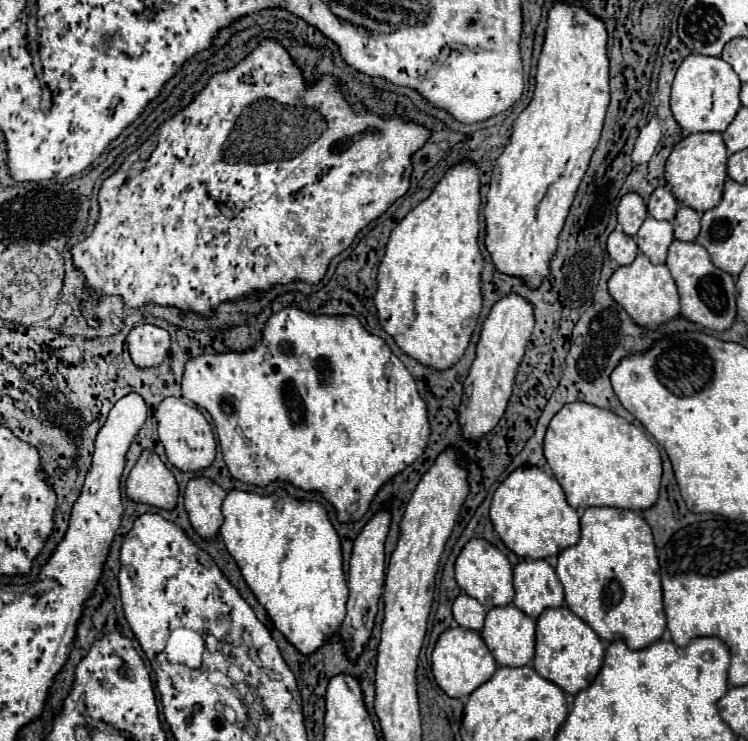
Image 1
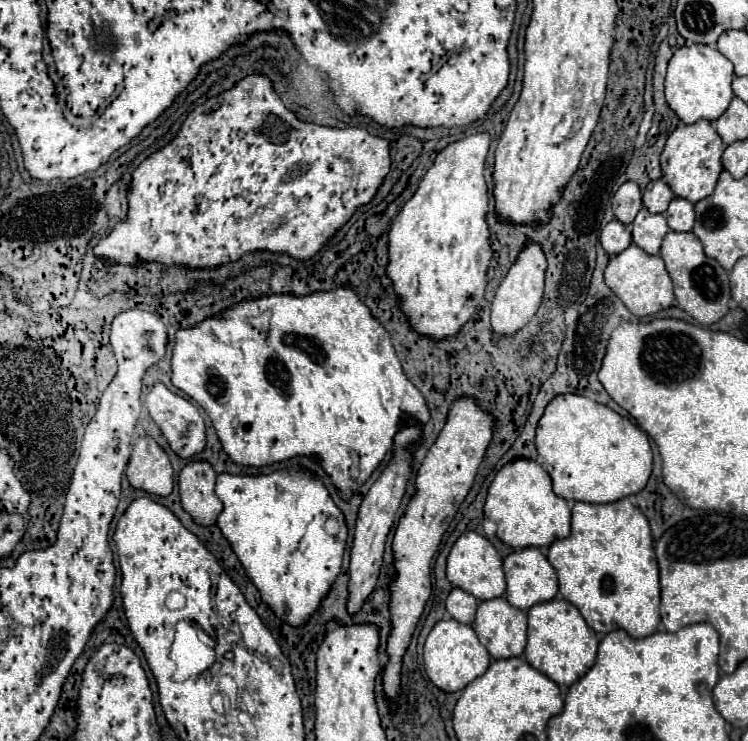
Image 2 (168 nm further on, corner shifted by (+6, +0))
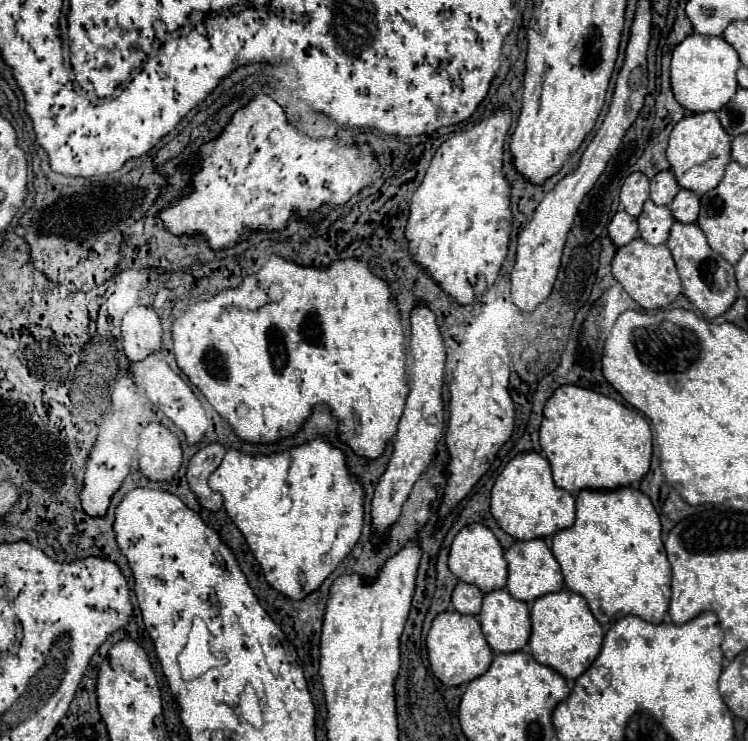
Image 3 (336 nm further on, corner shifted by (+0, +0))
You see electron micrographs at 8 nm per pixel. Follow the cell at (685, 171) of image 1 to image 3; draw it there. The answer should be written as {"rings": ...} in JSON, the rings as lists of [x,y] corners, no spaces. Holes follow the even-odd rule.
{"rings":[[[709,111],[709,113],[695,113],[689,117],[683,117],[669,135],[667,161],[671,163],[671,169],[679,187],[699,195],[715,189],[723,177],[727,163],[731,161],[731,139],[723,131],[717,115]]]}

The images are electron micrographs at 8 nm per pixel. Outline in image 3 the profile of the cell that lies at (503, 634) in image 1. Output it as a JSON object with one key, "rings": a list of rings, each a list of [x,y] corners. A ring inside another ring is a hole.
{"rings":[[[505,589],[491,591],[483,597],[477,621],[495,653],[521,651],[531,637],[527,603],[513,599]]]}

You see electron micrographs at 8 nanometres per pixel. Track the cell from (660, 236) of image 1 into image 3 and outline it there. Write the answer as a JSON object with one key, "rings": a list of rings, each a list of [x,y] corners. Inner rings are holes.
{"rings":[[[647,199],[641,215],[637,217],[639,237],[649,245],[663,245],[669,237],[673,221],[675,219],[667,207],[655,205],[651,199]]]}

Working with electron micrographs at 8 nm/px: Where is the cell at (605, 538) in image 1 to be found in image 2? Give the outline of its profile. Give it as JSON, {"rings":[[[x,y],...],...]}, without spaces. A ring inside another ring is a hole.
{"rings":[[[627,497],[601,505],[577,501],[573,505],[571,535],[553,541],[547,559],[557,571],[563,599],[571,601],[597,633],[625,629],[639,639],[657,631],[661,597],[651,527]]]}

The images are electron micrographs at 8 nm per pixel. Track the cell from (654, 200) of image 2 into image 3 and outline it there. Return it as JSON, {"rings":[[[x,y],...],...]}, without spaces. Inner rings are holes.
{"rings":[[[661,171],[651,179],[651,201],[655,205],[669,205],[677,195],[679,185],[671,171]]]}

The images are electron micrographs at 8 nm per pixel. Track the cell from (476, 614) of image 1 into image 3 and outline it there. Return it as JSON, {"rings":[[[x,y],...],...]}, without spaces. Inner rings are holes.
{"rings":[[[457,583],[453,591],[453,607],[463,615],[477,615],[481,611],[483,593],[469,583]]]}

